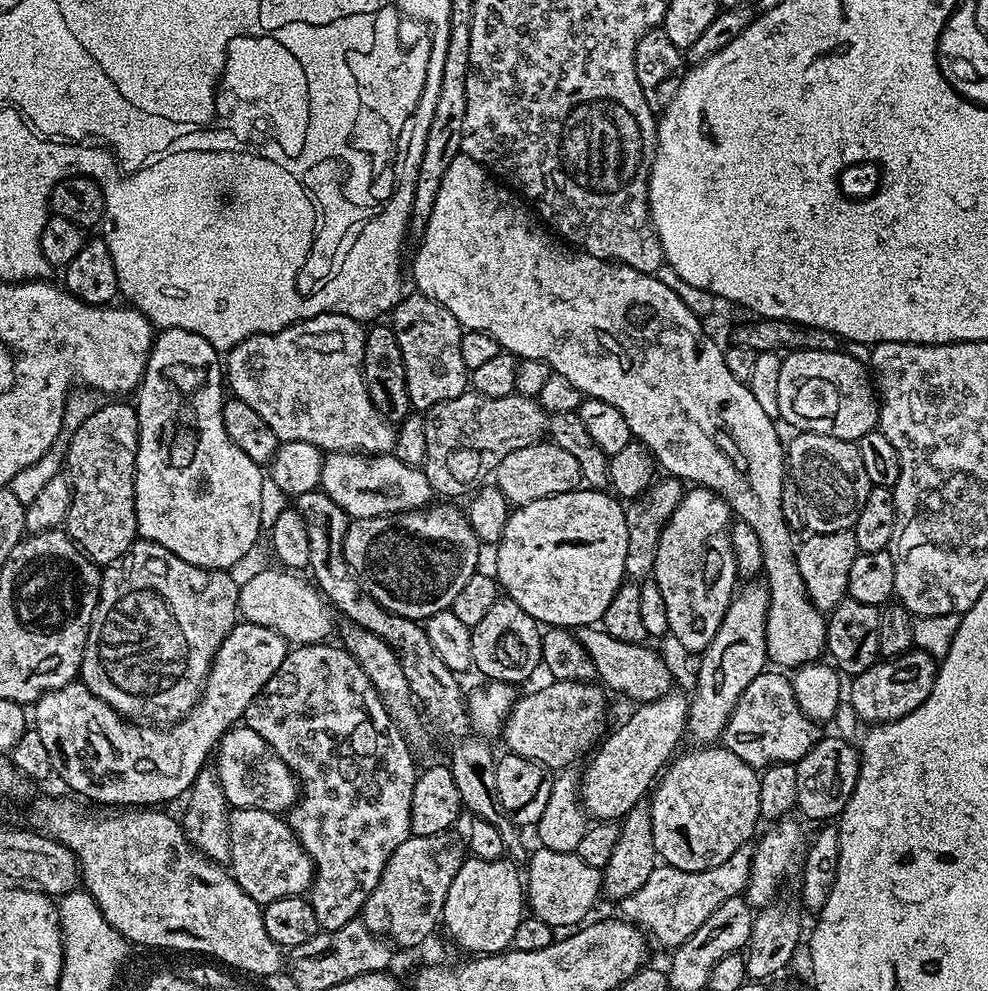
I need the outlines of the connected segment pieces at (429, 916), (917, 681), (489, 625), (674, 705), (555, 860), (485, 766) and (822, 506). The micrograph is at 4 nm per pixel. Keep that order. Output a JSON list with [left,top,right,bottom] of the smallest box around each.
[[362,834,465,949],[851,650,937,726],[472,598,542,686],[580,690,688,821],[526,847,602,930],[294,490,526,861],[786,431,870,534]]

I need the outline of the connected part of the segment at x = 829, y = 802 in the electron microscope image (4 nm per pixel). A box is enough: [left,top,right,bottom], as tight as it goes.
[795,735,860,822]

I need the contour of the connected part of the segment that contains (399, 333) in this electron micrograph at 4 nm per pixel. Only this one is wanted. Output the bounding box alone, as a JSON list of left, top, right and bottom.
[392,292,470,412]

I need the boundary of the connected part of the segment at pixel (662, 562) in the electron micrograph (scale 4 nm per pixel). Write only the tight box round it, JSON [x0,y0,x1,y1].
[651,486,738,653]

